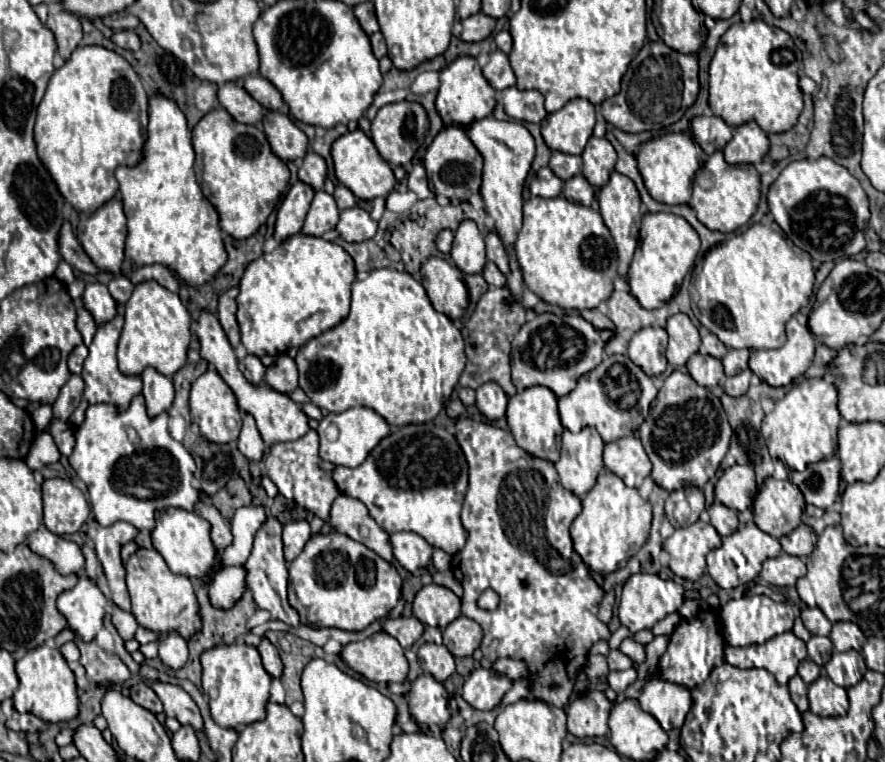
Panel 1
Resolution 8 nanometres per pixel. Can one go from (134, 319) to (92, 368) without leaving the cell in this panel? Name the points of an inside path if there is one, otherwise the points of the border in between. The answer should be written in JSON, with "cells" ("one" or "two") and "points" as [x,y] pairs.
{"cells":"two","points":[[124,316],[124,327],[121,331],[117,351],[119,371],[121,371],[123,375],[141,376]]}

